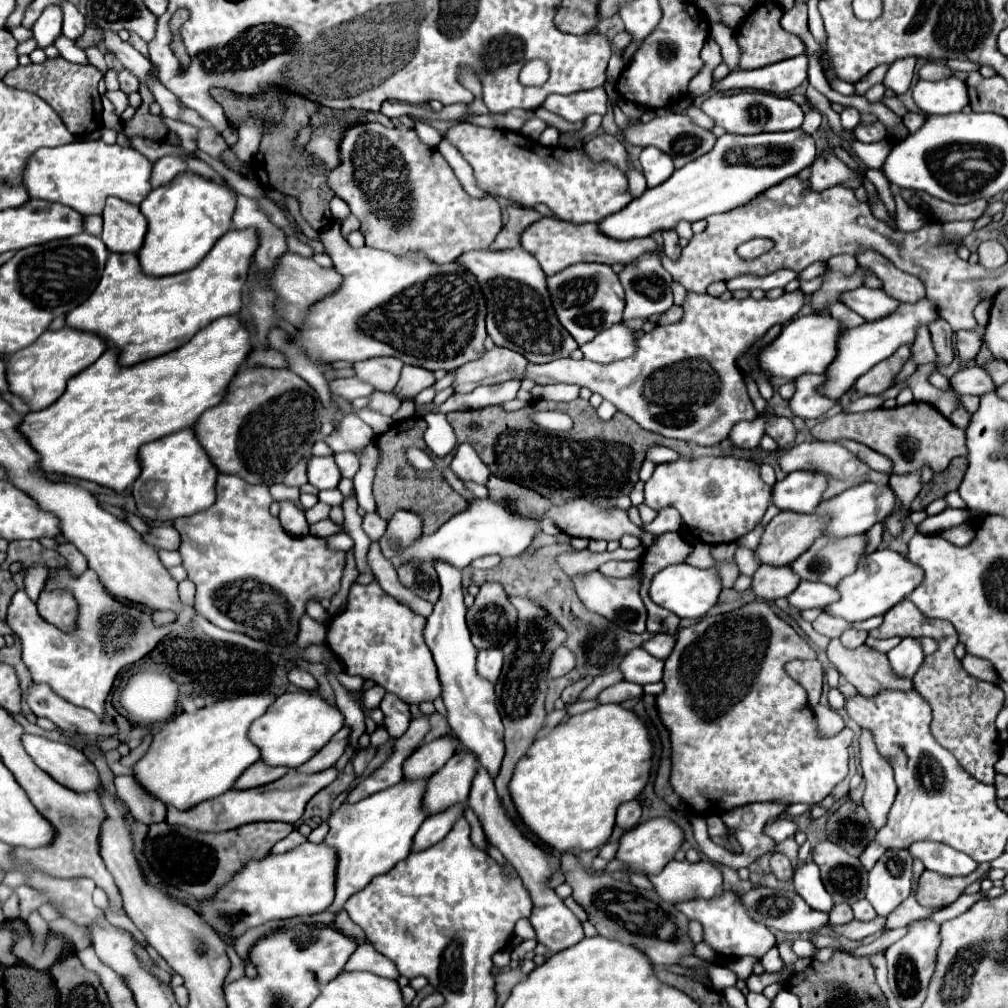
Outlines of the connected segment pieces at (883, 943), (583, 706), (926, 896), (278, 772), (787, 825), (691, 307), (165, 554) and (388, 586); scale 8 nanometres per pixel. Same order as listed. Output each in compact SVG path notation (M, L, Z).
M906 927L902 929L896 929L896 931L886 931L882 933L882 937L870 943L864 947L858 947L852 951L854 956L864 956L876 953L884 953L892 944L896 942L896 939L900 939L902 935L906 933Z
M596 700L578 701L578 702L572 704L567 709L567 714L569 717L571 717L576 714L583 713L590 709L593 709L594 707L597 707L598 705L599 705L599 703Z
M982 863L974 873L966 877L944 877L940 873L926 871L920 875L916 901L922 905L950 905L962 895L962 891L970 883L980 879L986 871L988 871L988 863Z
M256 761L252 767L248 767L240 779L234 783L236 789L252 789L252 787L260 787L266 783L272 783L280 777L284 777L290 771L290 767L270 767L264 765L264 761Z
M778 817L776 821L772 821L772 823L768 823L764 827L764 833L768 837L772 837L776 843L780 843L780 841L784 841L788 837L794 837L796 831L798 831L798 825L794 823L792 817Z
M688 291L682 309L684 315L678 323L672 325L656 325L650 333L644 333L636 341L636 351L620 361L612 361L608 365L600 365L588 359L556 359L552 363L544 365L532 365L528 363L528 369L524 371L526 379L532 379L538 385L548 383L576 383L580 387L590 387L592 393L600 393L606 401L614 403L618 411L632 417L640 427L646 431L660 433L664 437L690 441L696 445L718 445L728 437L732 427L740 421L752 421L758 417L748 391L744 377L740 377L738 359L750 351L750 347L766 335L766 331L774 325L786 325L790 323L798 311L804 307L804 293L792 291L784 293L780 299L728 299L722 301L718 297L712 297L708 293L692 293Z
M160 549L160 551L158 551L158 557L160 557L160 561L164 563L164 567L166 567L166 569L170 569L170 567L174 567L174 565L180 565L180 563L182 563L182 559L180 559L180 553L178 553L178 551L164 551L164 549Z
M372 541L370 545L370 551L368 551L368 567L370 567L370 573L374 575L374 579L378 581L378 585L392 597L396 597L400 603L408 605L412 611L416 611L418 615L424 615L428 617L432 613L432 603L416 597L416 593L412 593L408 587L400 585L398 581L398 575L396 575L396 569L394 565L380 553L380 545L378 541Z

